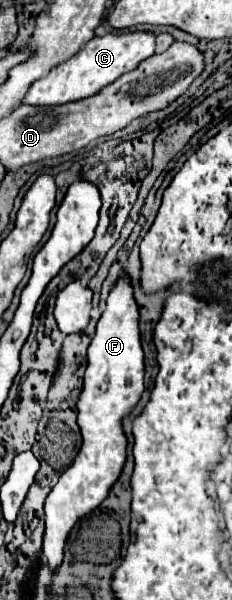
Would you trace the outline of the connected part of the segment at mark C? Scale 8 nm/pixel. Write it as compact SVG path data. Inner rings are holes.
M107 32L103 38L89 40L71 60L55 66L47 76L35 80L23 98L23 104L31 106L57 106L89 98L115 82L121 74L131 72L145 58L155 52L155 34L151 32Z

